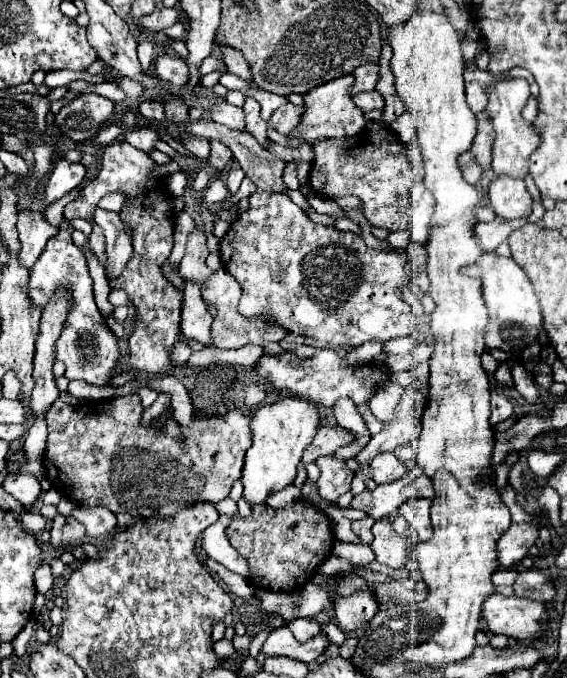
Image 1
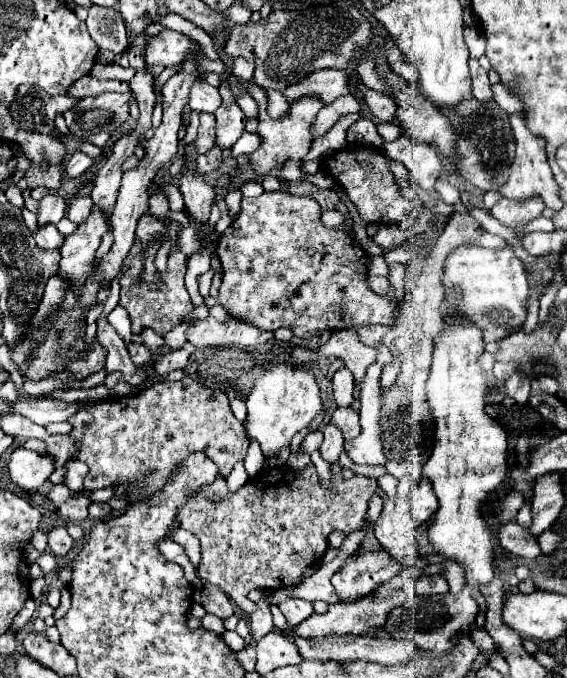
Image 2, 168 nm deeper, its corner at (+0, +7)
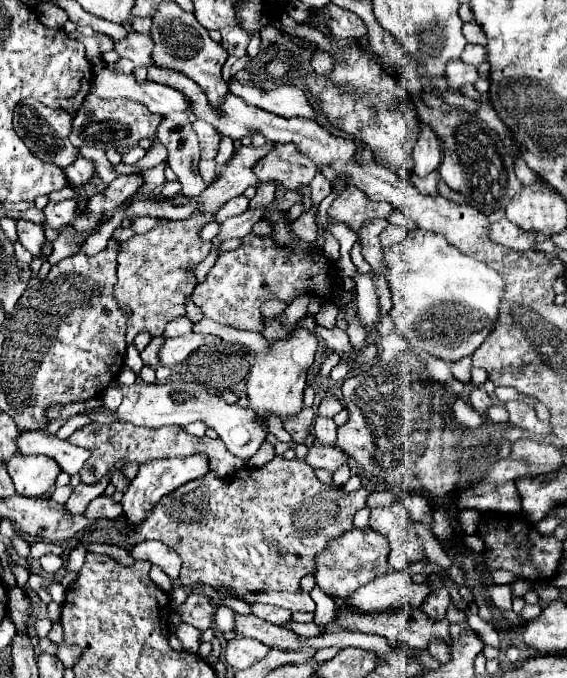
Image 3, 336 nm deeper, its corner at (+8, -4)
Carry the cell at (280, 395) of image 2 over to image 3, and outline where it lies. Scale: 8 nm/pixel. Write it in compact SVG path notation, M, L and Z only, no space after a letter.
M289 331L287 337L273 341L271 351L267 355L257 355L255 365L251 369L247 381L247 397L249 409L255 413L255 419L261 423L269 423L269 417L275 415L281 421L295 417L303 409L303 391L307 385L307 371L313 365L313 355L317 349L317 339L307 331Z

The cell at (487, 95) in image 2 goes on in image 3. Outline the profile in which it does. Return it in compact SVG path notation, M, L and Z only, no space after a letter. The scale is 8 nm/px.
M457 61L457 63L449 63L447 65L447 85L449 85L449 91L451 93L459 93L463 85L467 83L475 83L479 79L479 73L473 65L465 65L463 61Z

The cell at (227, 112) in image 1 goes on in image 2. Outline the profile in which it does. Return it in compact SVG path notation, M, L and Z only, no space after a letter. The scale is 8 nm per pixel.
M195 80L189 92L187 106L195 112L215 112L221 106L221 94L217 88L209 86L203 80Z

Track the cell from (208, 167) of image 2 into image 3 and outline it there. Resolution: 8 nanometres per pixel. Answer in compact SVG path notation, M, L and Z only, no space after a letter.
M200 160L199 162L199 175L203 177L203 181L207 185L213 183L217 179L217 167L214 160Z

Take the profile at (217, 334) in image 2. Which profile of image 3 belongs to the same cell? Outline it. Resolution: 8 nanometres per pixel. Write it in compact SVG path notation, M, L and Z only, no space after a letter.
M195 331L181 335L181 337L175 337L175 339L167 339L159 351L159 361L167 367L183 363L197 347L205 345L207 341L209 341L207 335L199 335Z

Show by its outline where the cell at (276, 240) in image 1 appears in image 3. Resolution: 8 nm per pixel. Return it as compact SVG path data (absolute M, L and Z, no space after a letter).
M276 182L261 183L257 187L255 199L249 203L251 209L265 209L263 219L271 223L271 235L261 237L249 233L241 239L237 249L221 251L205 283L199 283L191 293L193 303L203 311L205 317L213 319L215 323L261 333L265 329L265 317L261 313L263 303L273 299L291 303L297 295L307 293L317 297L321 305L329 305L335 303L341 291L341 277L335 261L293 233L289 211L269 211L271 203L275 201L273 190L276 190Z

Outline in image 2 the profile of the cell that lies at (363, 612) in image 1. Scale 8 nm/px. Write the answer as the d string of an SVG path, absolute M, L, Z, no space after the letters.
M385 548L377 552L353 552L333 574L331 584L341 600L357 600L373 592L379 584L395 578L401 570L403 566L393 560Z

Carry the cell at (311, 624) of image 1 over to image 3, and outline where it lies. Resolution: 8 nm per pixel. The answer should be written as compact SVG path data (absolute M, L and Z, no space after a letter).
M253 603L251 609L253 609L253 615L259 615L259 619L265 619L265 621L269 621L273 625L289 625L289 623L293 623L291 611L287 611L287 609L279 609L279 607L265 605L265 603Z

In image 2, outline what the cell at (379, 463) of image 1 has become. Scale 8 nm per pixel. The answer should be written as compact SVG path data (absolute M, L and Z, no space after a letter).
M371 364L363 376L359 402L361 402L361 434L357 438L345 440L343 448L347 456L355 464L379 464L387 462L381 446L381 430L379 430L379 408L381 408L381 396L379 396L379 376L381 366Z

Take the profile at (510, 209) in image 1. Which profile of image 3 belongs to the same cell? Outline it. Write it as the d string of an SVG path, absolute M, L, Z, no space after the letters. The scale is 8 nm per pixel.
M503 217L501 221L489 225L489 237L495 243L501 243L501 245L505 245L509 249L525 251L525 249L533 247L537 233L535 231L523 231L521 227L517 227L515 223L511 223L509 219Z

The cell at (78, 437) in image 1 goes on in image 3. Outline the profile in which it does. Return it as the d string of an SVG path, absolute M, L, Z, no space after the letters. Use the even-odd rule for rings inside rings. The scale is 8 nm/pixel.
M117 421L113 425L97 425L89 423L81 429L77 429L69 439L69 443L85 447L91 451L91 457L83 465L83 483L99 483L103 477L109 477L109 481L117 487L117 491L125 493L129 489L129 479L125 477L125 467L127 465L143 465L153 459L169 459L169 457L189 457L203 453L209 457L209 469L219 477L225 479L227 475L235 475L235 471L243 469L245 461L237 459L233 453L227 451L225 443L221 439L211 439L211 437L195 437L183 431L183 427L171 425L171 427L159 427L159 429L149 429L149 427L135 427L133 423L123 423ZM115 463L123 463L121 469L111 471Z

